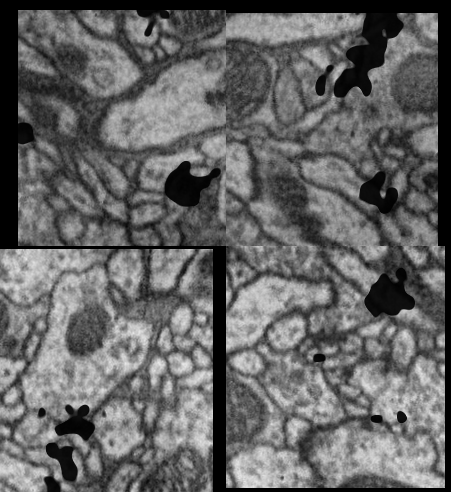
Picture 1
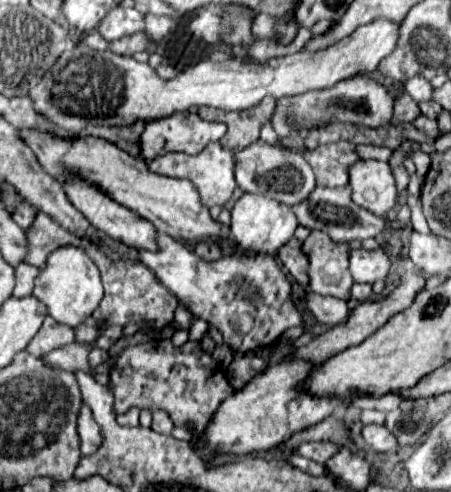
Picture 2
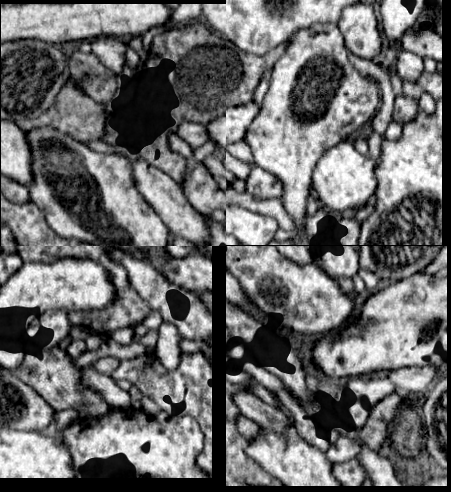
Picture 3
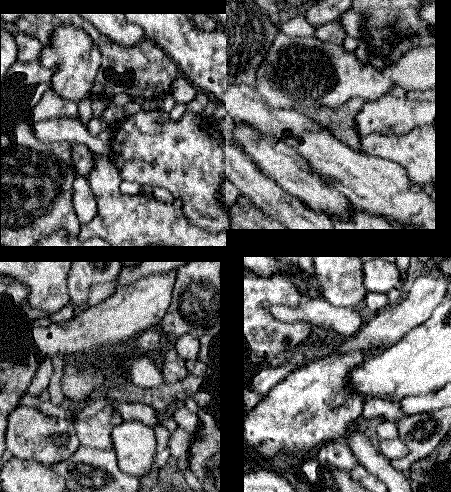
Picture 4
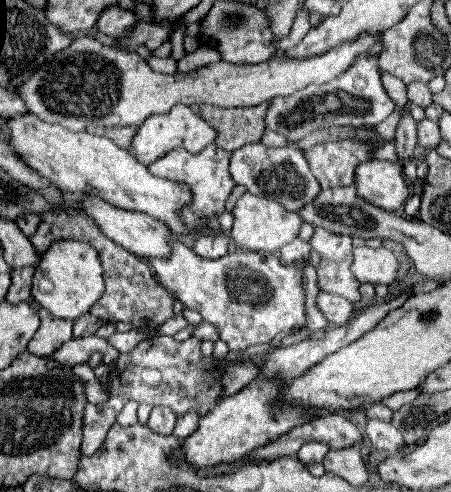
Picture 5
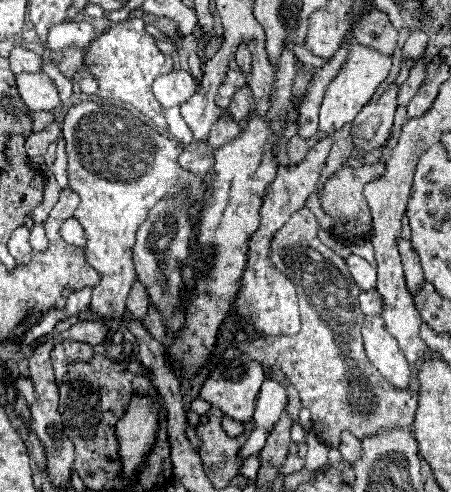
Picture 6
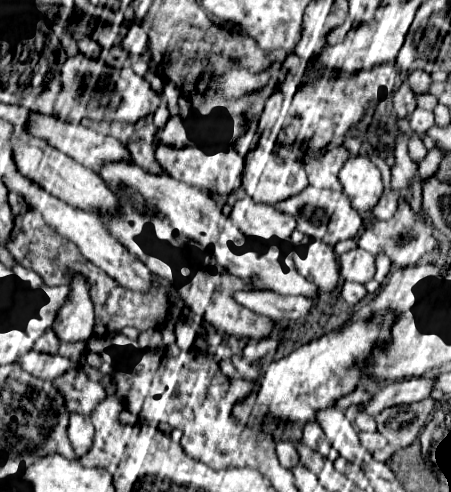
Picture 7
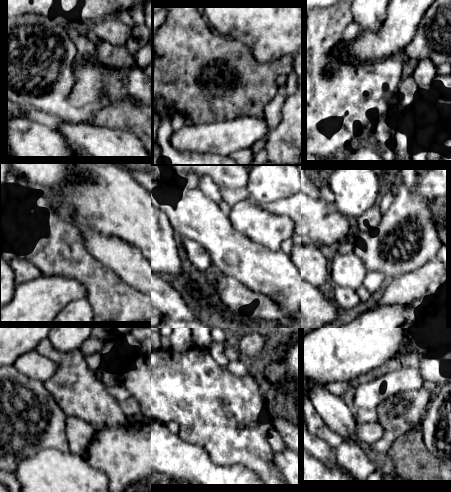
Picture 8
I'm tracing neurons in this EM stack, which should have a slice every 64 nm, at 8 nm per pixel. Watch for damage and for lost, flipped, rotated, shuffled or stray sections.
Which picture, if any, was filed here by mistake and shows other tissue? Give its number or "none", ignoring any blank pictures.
6

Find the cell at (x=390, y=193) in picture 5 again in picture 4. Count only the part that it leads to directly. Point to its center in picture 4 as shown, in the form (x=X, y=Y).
(x=134, y=443)

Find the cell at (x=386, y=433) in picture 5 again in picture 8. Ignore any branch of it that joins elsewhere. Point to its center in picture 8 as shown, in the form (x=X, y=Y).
(x=368, y=433)

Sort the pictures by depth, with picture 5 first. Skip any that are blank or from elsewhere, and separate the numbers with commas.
5, 2, 4, 7, 8, 1, 3

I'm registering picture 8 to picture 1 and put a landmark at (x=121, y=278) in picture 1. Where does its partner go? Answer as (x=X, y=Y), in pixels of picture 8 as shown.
(x=366, y=24)

